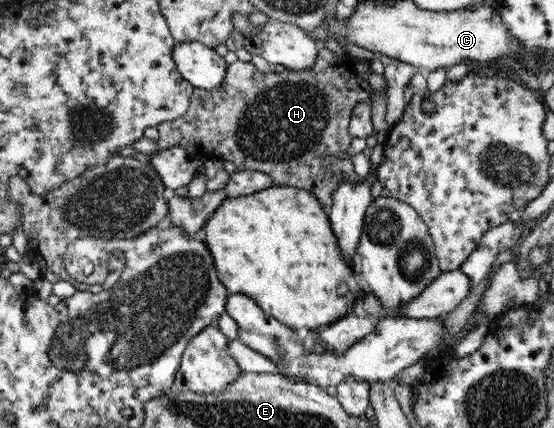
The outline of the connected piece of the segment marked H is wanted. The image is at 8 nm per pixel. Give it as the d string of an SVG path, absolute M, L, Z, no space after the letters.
M320 47L318 50L317 58L315 59L312 67L293 70L286 69L280 73L277 72L262 72L252 62L244 62L237 60L227 65L224 81L221 86L214 89L200 89L194 88L191 95L191 102L187 112L178 119L170 120L164 123L160 123L157 126L159 133L158 139L156 139L157 146L160 150L181 147L184 148L193 157L198 159L204 158L219 158L223 161L232 161L238 171L258 171L268 174L272 181L275 181L277 185L292 186L303 190L312 192L312 195L316 196L316 199L320 201L323 207L330 207L333 204L333 193L336 191L336 187L341 180L344 180L344 176L341 179L340 175L332 174L329 172L328 155L338 153L339 151L350 152L350 142L352 138L348 135L349 121L351 118L351 109L358 102L370 102L371 95L376 92L387 93L387 81L383 74L375 74L370 68L370 62L368 60L356 58L351 56L347 52L342 55L333 54L328 48Z

